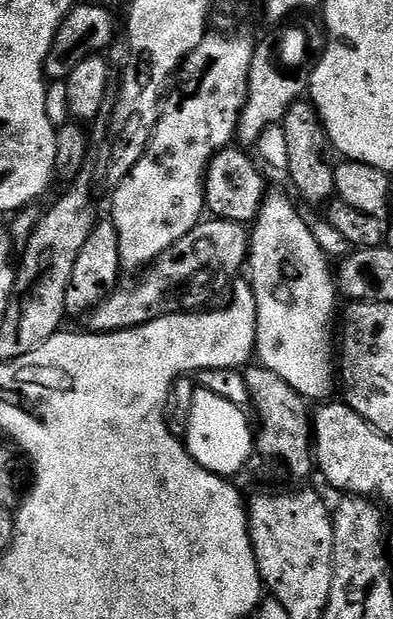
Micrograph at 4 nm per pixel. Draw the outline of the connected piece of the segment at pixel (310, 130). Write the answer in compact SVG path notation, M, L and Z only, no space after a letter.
M301 98L293 106L289 106L282 127L289 148L289 164L285 172L287 176L291 175L291 184L296 192L294 195L307 204L326 205L335 196L336 161L331 160L331 156L333 157L331 139L319 111L315 109L314 104Z

